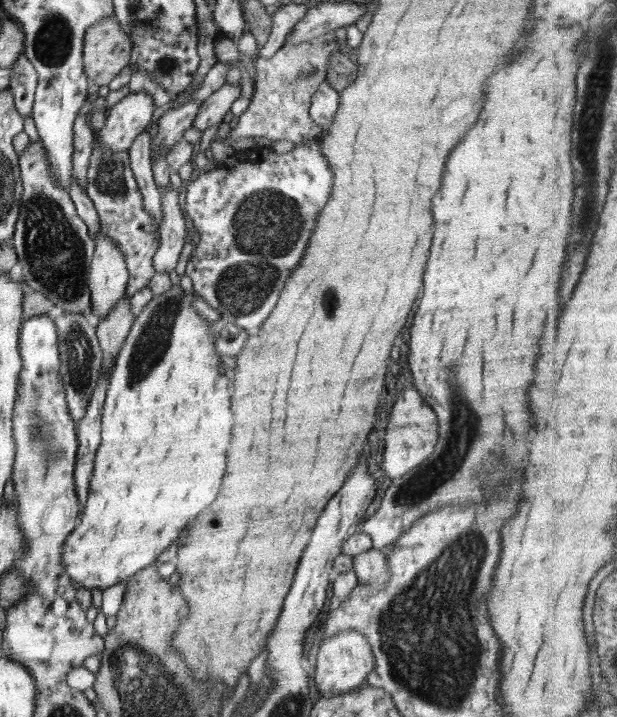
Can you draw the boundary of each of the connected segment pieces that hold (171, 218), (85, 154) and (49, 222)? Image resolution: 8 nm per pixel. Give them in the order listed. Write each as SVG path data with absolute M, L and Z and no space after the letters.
M170 184L160 192L164 221L160 229L160 247L154 253L152 266L154 266L155 272L170 275L172 270L176 270L180 254L182 254L182 246L186 244L187 228L176 190Z
M79 113L74 119L73 175L79 188L87 194L88 164L93 152L95 131L86 121L87 113Z
M41 140L27 146L19 157L24 193L20 217L10 239L17 253L17 269L30 289L48 297L61 312L91 314L88 291L89 268L94 242L78 217L71 196L53 178Z

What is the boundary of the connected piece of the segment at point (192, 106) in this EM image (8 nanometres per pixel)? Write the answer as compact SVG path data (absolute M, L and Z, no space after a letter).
M192 99L181 107L166 111L159 118L151 138L151 162L152 156L159 149L167 154L167 151L183 139L182 135L185 130L194 124L200 104L202 102L194 102Z

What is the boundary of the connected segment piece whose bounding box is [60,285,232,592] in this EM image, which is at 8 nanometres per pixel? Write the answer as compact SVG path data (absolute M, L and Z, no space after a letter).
M173 286L162 296L154 296L152 300L143 308L142 312L136 317L136 320L133 322L132 328L128 333L128 337L124 341L124 345L120 347L120 352L118 353L114 368L112 370L110 384L108 386L108 390L106 390L106 398L104 400L104 404L102 406L102 416L101 416L101 442L100 446L97 448L95 454L95 463L92 471L92 477L90 477L90 488L89 495L86 497L86 503L84 503L84 511L82 511L82 515L78 518L78 523L75 529L66 537L66 541L64 541L64 547L62 547L62 566L64 566L64 572L69 576L71 582L76 586L80 586L80 588L86 588L86 590L100 590L103 592L106 588L110 588L110 586L114 586L114 584L118 584L118 582L122 582L122 580L129 579L133 574L150 566L157 560L158 554L160 552L164 552L168 546L176 542L177 538L180 536L180 533L192 523L194 519L198 519L205 511L207 511L208 506L212 504L212 500L216 498L216 494L218 494L218 488L220 488L220 480L222 480L222 476L224 476L224 466L226 466L226 450L228 450L228 442L230 442L230 426L232 426L232 412L230 412L230 392L228 392L228 378L226 378L226 372L224 368L224 364L222 364L220 360L220 356L218 356L218 352L216 350L216 346L214 345L214 336L212 336L212 332L210 332L210 324L204 319L202 316L196 313L195 308L192 305L193 298L196 296L194 292L192 294L184 294L182 292L181 286Z

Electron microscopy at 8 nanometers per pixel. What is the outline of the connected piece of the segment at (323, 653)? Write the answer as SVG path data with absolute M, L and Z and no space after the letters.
M344 630L328 638L313 654L316 661L314 682L323 696L342 695L357 689L375 669L375 657L370 643L359 630Z

